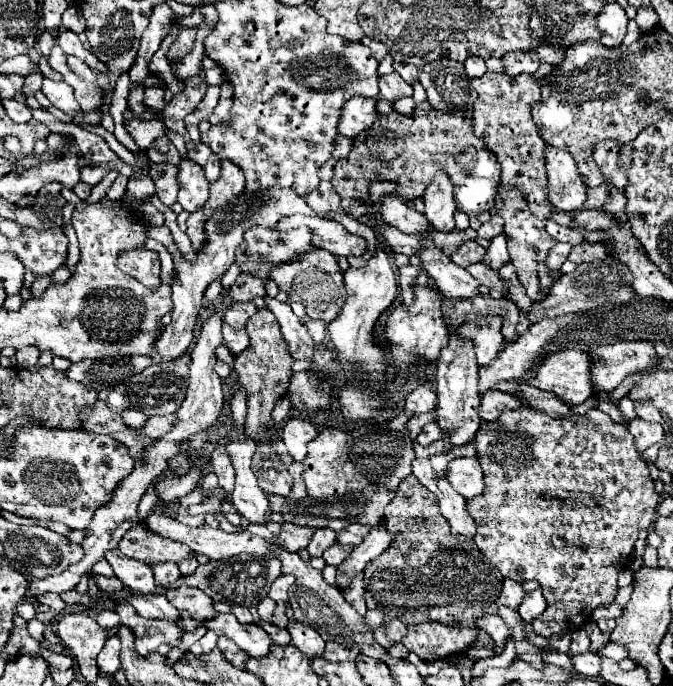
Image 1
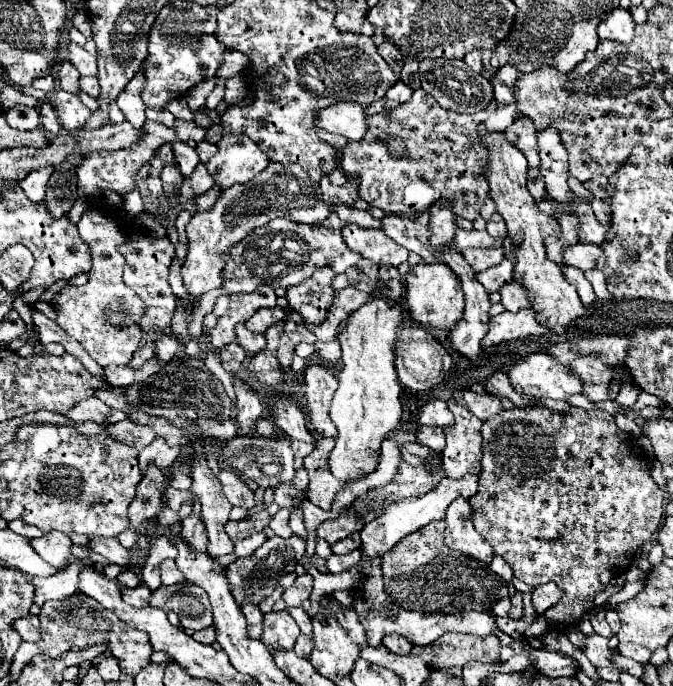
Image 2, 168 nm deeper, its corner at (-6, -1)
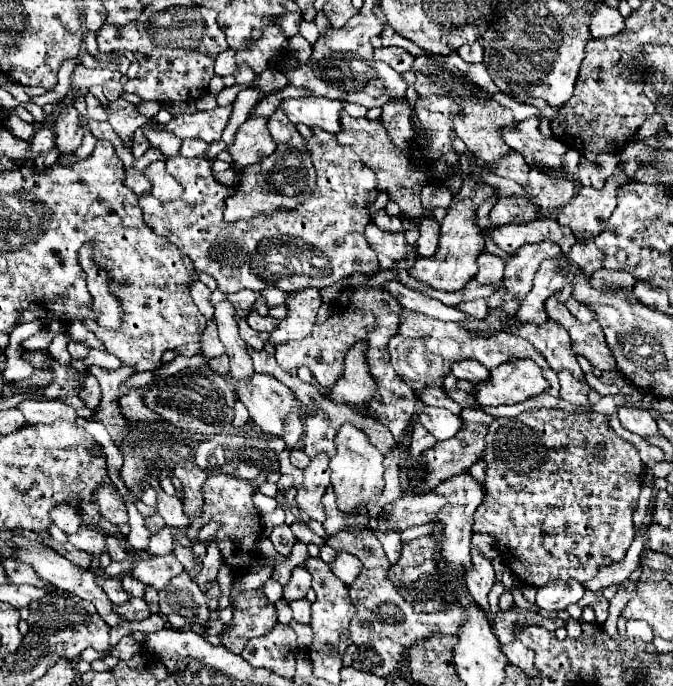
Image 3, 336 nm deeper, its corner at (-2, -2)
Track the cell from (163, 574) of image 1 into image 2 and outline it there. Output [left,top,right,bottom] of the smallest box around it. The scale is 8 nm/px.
[159,560,183,584]

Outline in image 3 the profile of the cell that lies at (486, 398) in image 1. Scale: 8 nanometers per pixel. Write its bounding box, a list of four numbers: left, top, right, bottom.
[415,387,461,415]

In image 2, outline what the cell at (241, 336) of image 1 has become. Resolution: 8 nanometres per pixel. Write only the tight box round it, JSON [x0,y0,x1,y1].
[235,324,265,354]

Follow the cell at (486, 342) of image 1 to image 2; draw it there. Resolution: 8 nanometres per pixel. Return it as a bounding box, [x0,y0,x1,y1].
[481,308,549,350]

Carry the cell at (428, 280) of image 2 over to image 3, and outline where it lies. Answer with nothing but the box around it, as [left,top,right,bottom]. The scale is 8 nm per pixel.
[409,199,485,291]

